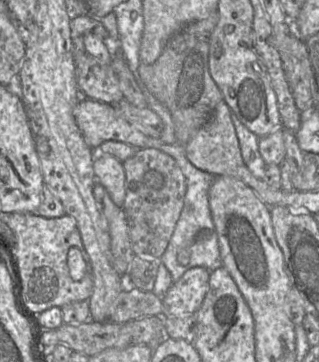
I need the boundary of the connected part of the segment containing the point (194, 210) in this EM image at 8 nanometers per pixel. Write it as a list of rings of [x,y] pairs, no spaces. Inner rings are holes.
[[[153,143],[149,148],[160,150],[177,162],[186,179],[186,195],[184,207],[176,223],[172,237],[164,254],[160,257],[162,265],[168,270],[173,281],[179,279],[191,267],[202,267],[210,271],[222,267],[218,236],[212,219],[208,191],[214,176],[193,166],[185,156],[184,146],[179,144]],[[202,229],[207,230],[207,235],[202,240],[196,240],[196,235]]]

